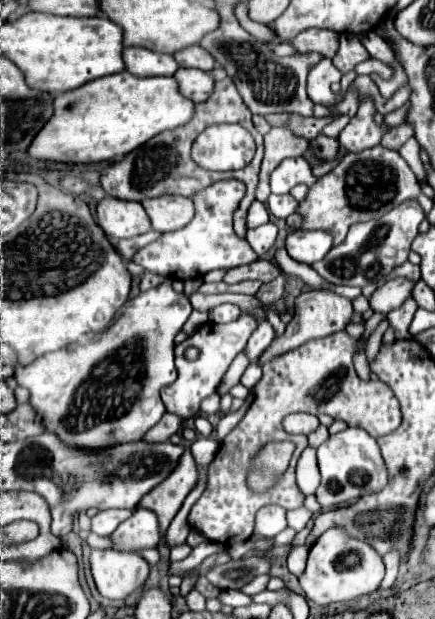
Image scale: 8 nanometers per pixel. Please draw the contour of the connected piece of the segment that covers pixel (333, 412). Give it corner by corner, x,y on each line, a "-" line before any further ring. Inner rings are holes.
340,331
340,333
334,333
334,335
322,337
322,339
308,341
304,345
300,345
298,349
292,349
292,351
288,351
288,353
272,359
270,363
266,363
262,367
264,377
262,377
262,381
258,385
254,385
254,401
252,401
250,409
244,413
244,417
240,419
240,423
226,435
222,447
218,449
214,461
208,467
206,489
200,495
200,499
192,505
190,515
188,515
190,527
194,527
196,531
200,531
208,541
220,543
220,545
228,547
228,545
232,545
236,541
250,539
250,535
254,531
254,517
256,517
256,511
260,507
276,503
276,505
284,507
286,511
290,511
290,509
298,509
298,507
304,505
304,495
300,493
300,489
296,485
296,477
294,477
296,461
298,461
298,457
300,457
300,453
304,449
298,447
298,439
294,439
294,435
288,435
282,429
282,419
286,415
290,415
290,413
312,413
312,415
326,413
330,417
346,421
350,427
362,427
362,429
366,429
372,437
388,435
388,433
392,433
400,425
400,419
402,419
400,405
398,405
398,399
396,399
392,390
382,381
377,381
375,382
375,386
371,386
370,382
364,382
356,375
354,365
352,365
352,355
356,351
356,341
358,339
350,337
346,331
-
270,441
292,441
296,445
296,449
292,453
288,469
278,477
278,481
274,483
274,487
270,487
264,493
256,493
256,491
252,491
248,487
248,471
252,467
252,459

